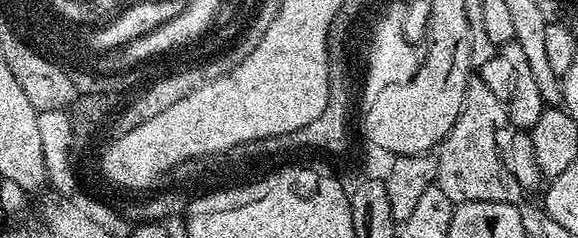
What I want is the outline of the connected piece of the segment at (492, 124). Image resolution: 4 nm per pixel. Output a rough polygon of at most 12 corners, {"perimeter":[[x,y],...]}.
{"perimeter":[[467,79],[437,147],[437,184],[461,202],[519,204],[498,130],[504,99]]}

